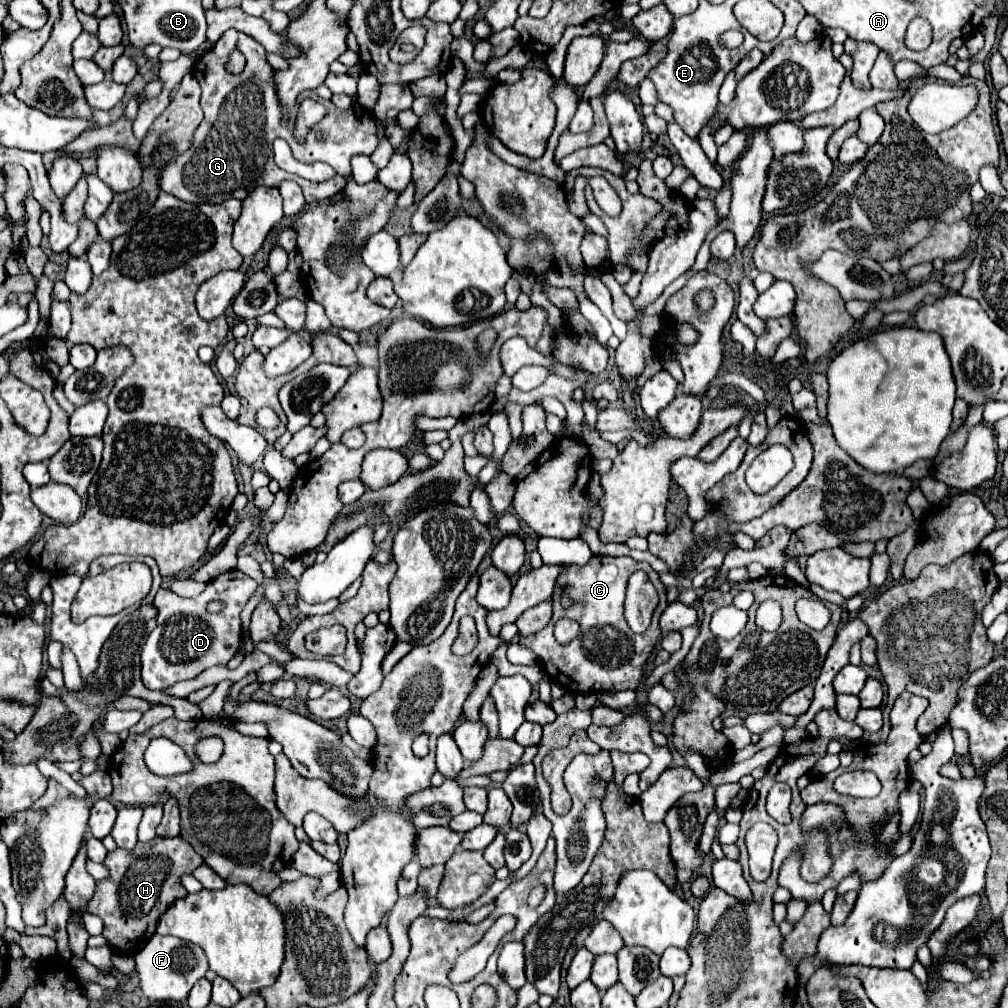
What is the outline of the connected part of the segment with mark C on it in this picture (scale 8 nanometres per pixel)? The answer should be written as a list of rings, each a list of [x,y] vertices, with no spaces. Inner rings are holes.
[[[592,556],[584,566],[576,566],[576,564],[566,566],[558,576],[552,594],[554,616],[550,620],[550,626],[546,626],[546,630],[538,634],[520,638],[520,644],[530,648],[542,660],[542,666],[548,672],[548,676],[558,684],[562,684],[566,690],[586,694],[586,692],[602,692],[602,690],[638,688],[644,676],[644,668],[662,638],[662,632],[658,628],[658,618],[668,606],[668,602],[666,602],[664,584],[656,580],[658,574],[650,568],[650,578],[654,584],[658,584],[660,604],[652,616],[650,628],[644,634],[634,634],[624,620],[624,580],[630,578],[630,574],[636,570],[644,570],[644,564],[632,560],[630,556],[610,558],[608,562],[604,562],[602,556]],[[564,588],[576,602],[568,610],[562,608],[560,604],[560,594]],[[560,618],[570,618],[580,624],[580,634],[566,646],[560,646],[554,638],[554,622],[558,622]]]

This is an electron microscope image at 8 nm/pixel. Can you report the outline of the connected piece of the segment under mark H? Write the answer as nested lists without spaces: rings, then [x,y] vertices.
[[[156,836],[154,842],[138,842],[134,850],[116,848],[114,852],[108,852],[104,864],[110,870],[110,878],[96,884],[86,910],[104,920],[102,936],[108,940],[112,950],[134,954],[156,932],[158,918],[166,912],[166,906],[176,898],[186,896],[180,876],[200,866],[202,858],[180,836],[170,840]]]

